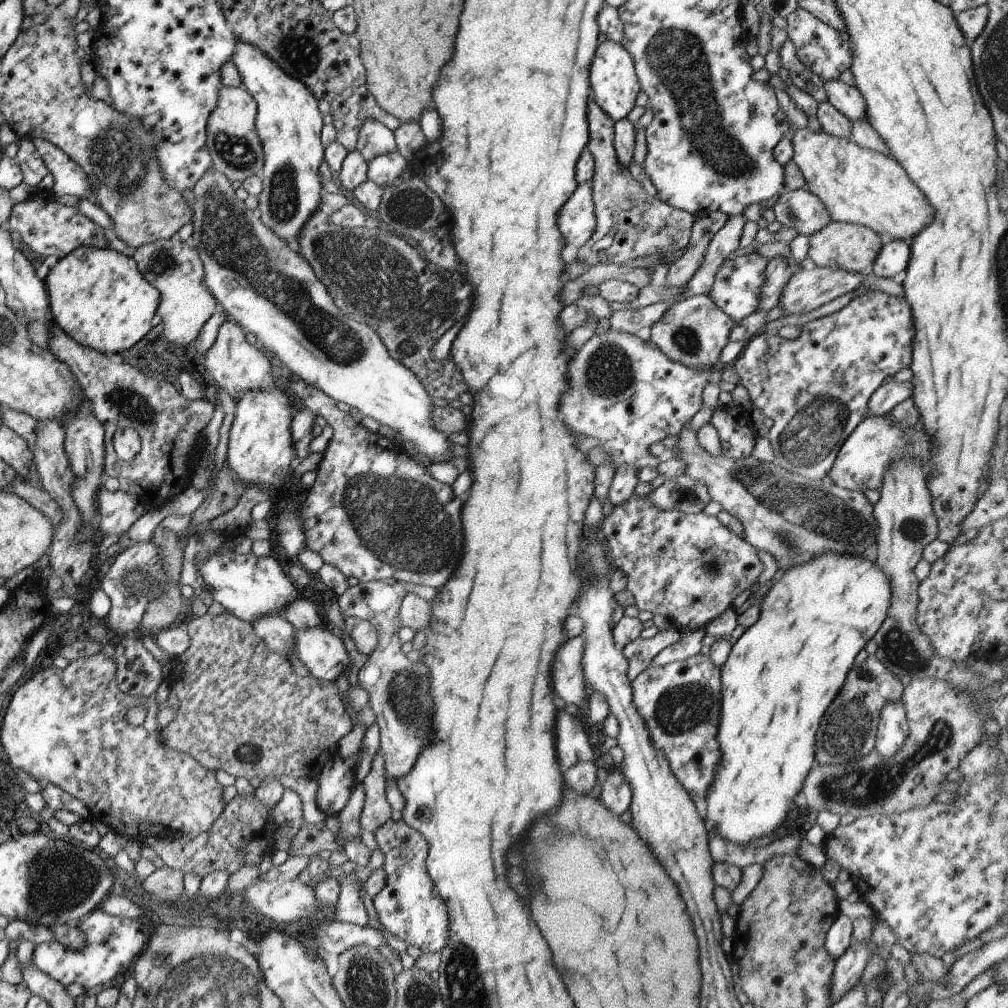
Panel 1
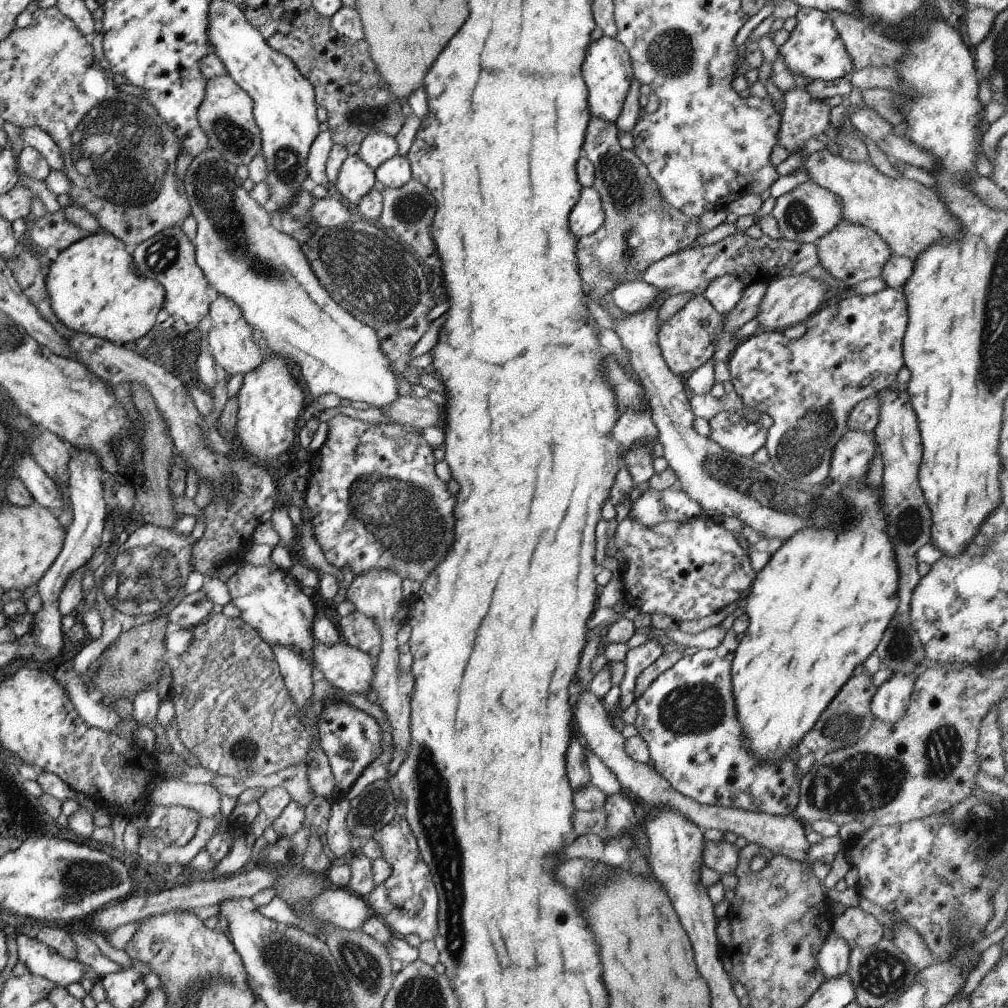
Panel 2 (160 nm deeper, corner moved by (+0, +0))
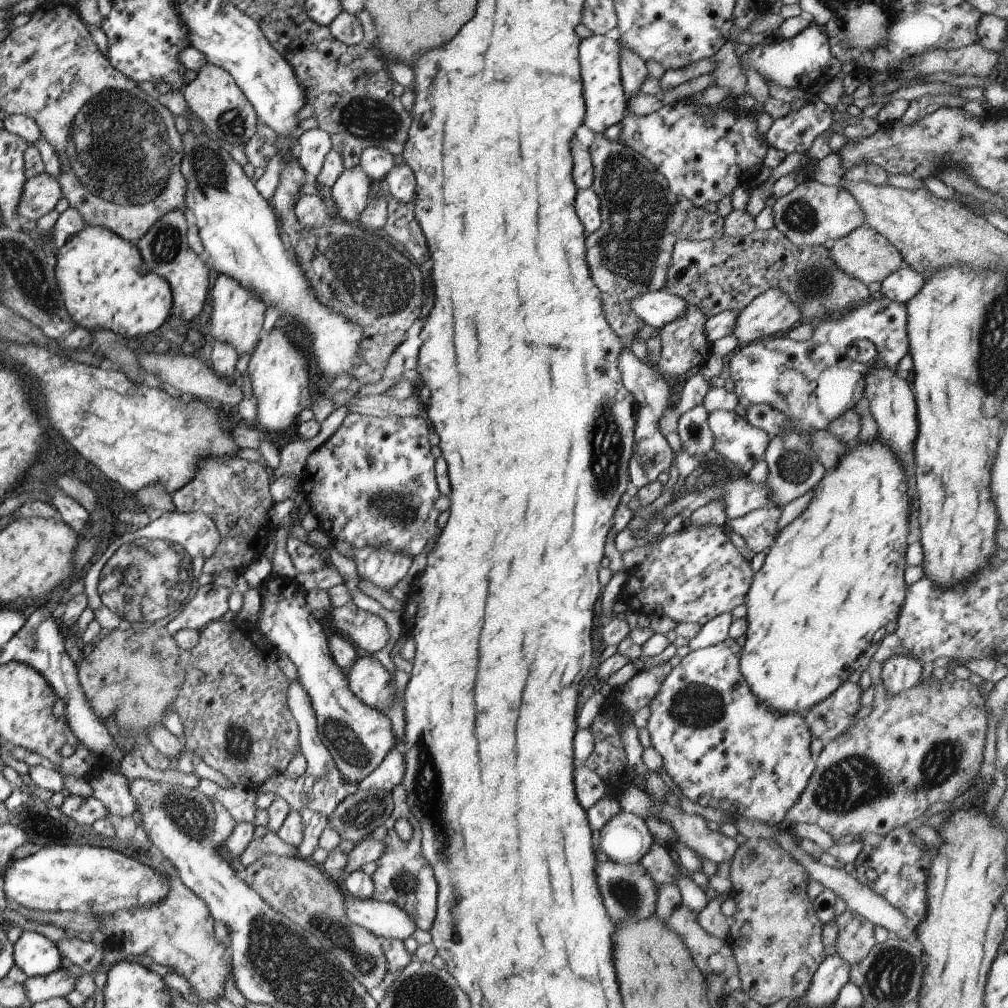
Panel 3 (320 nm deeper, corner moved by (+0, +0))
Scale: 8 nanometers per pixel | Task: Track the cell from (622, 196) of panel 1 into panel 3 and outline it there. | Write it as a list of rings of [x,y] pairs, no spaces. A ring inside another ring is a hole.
[[[599,132],[595,134],[588,154],[593,170],[590,187],[599,200],[600,226],[584,238],[585,262],[593,285],[601,296],[601,310],[608,326],[617,334],[623,347],[630,347],[638,330],[643,326],[641,318],[631,312],[629,302],[643,294],[664,289],[665,270],[671,252],[678,241],[716,240],[723,237],[723,219],[716,213],[710,214],[702,208],[695,208],[683,196],[673,196],[667,190],[667,182],[648,161],[641,160],[635,150],[619,142],[611,142]]]

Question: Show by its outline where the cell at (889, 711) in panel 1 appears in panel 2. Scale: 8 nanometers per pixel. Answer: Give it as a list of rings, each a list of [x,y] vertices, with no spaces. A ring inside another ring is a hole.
[[[892,672],[871,698],[869,709],[874,719],[893,724],[905,714],[915,676],[916,672]]]

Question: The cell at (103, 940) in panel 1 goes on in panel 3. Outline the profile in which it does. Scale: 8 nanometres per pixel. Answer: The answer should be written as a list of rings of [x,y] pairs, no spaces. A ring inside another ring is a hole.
[[[23,931],[12,945],[14,965],[26,977],[43,977],[61,970],[61,958],[53,942],[36,932]]]

